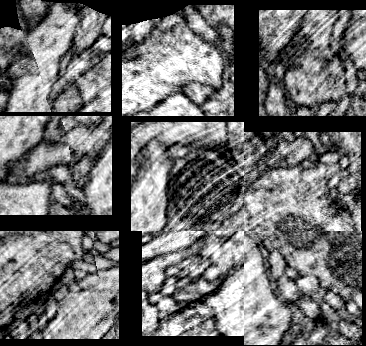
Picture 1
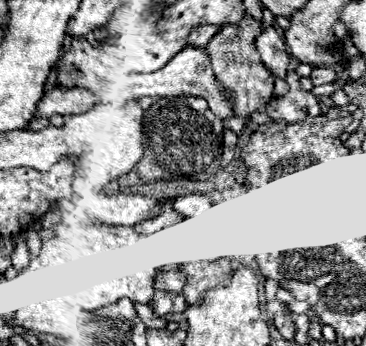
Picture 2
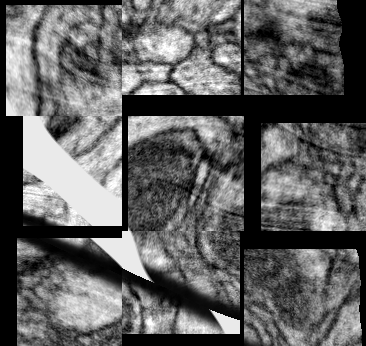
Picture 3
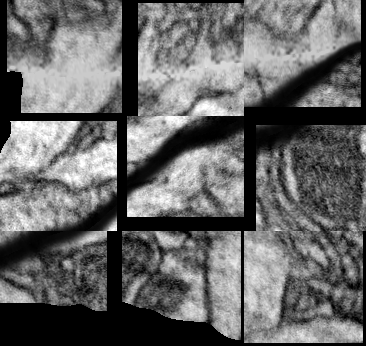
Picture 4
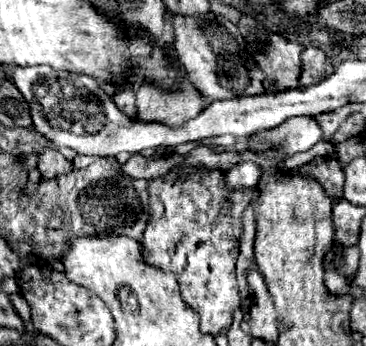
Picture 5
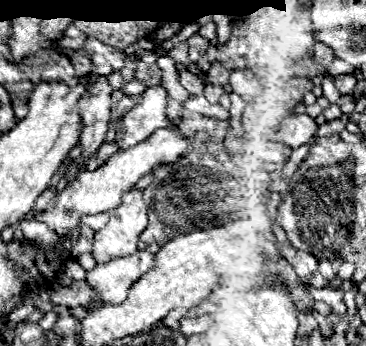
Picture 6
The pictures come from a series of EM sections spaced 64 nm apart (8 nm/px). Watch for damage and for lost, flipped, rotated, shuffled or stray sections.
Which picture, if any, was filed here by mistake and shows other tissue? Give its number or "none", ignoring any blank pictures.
5

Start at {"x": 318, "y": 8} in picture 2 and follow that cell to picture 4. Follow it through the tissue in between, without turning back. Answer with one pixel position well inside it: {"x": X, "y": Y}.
{"x": 322, "y": 28}

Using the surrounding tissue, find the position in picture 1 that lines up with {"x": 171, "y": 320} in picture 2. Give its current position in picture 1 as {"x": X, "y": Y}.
{"x": 191, "y": 305}

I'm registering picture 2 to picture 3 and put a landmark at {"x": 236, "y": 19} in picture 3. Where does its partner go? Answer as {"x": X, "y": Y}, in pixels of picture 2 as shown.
{"x": 289, "y": 21}

